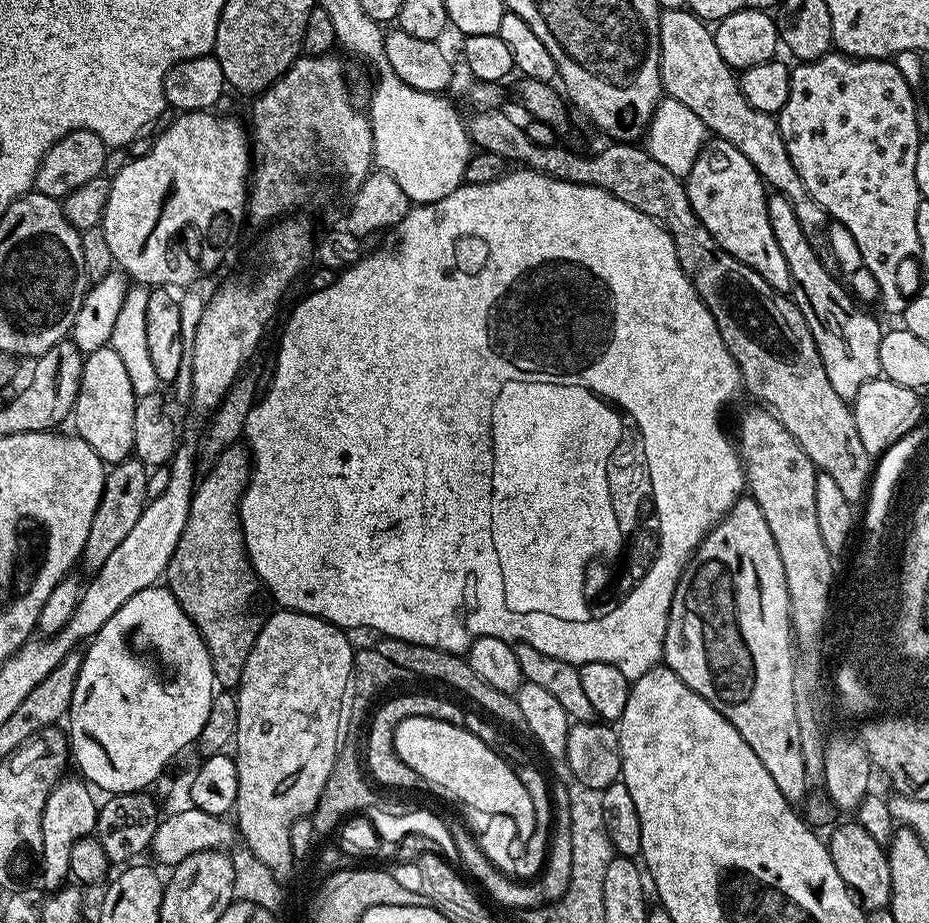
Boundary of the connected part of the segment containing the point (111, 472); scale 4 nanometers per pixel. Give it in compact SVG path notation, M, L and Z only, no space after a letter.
M135 458L124 460L120 464L113 464L107 469L104 478L102 498L98 502L98 510L94 514L94 522L90 522L90 534L86 538L82 568L88 574L94 574L110 558L110 553L125 540L126 534L134 530L138 518L142 518L142 510L149 499L147 494L149 469L143 462Z

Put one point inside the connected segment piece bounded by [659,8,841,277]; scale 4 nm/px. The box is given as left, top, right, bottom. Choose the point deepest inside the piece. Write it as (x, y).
(692, 71)

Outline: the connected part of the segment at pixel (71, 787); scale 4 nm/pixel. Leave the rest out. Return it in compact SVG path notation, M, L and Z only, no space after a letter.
M61 778L56 781L42 814L42 880L45 880L52 890L59 889L69 879L74 846L82 838L97 831L98 801L92 797L93 789L83 779L68 779Z

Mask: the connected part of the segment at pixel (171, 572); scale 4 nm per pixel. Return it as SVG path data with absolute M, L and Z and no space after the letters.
M233 446L215 457L212 465L192 494L186 530L168 563L166 586L206 642L216 684L235 690L270 607L266 589L248 560L240 525L240 500L252 475L252 457L247 447Z

